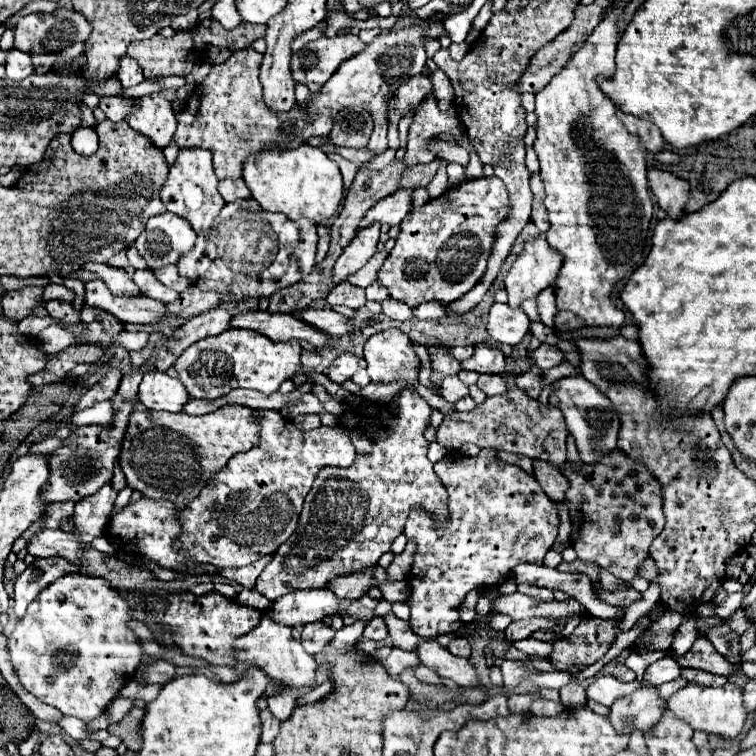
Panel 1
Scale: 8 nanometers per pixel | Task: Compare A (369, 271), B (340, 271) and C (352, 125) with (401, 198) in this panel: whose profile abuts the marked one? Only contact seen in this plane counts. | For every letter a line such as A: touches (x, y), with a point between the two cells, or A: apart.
A: apart
B: touches (370, 226)
C: apart

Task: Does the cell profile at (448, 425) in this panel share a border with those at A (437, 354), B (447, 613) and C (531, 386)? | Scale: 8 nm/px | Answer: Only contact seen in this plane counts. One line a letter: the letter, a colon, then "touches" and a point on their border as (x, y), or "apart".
A: apart
B: touches (491, 448)
C: touches (525, 394)

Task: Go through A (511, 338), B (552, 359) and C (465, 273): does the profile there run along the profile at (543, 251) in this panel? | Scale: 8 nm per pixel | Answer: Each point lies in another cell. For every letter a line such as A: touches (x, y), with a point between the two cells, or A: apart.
A: touches (512, 306)
B: apart
C: apart

